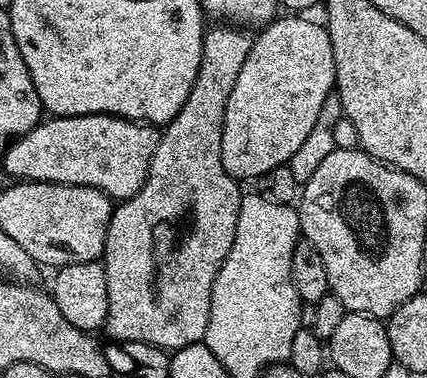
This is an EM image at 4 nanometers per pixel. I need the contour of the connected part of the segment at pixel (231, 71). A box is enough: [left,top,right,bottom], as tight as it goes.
[102,23,253,351]

